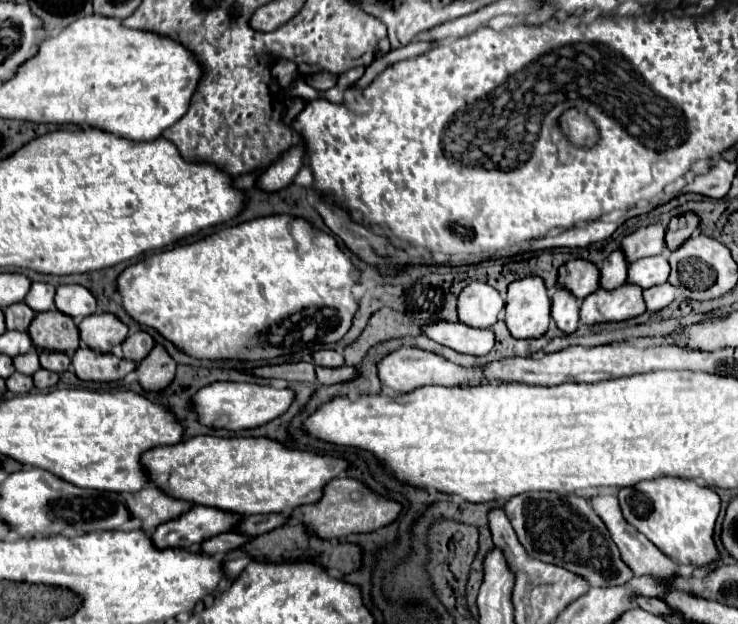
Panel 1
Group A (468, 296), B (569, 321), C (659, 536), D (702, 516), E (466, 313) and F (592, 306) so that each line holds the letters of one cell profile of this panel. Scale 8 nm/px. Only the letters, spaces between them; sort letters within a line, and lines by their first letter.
A E
B
C D
F

